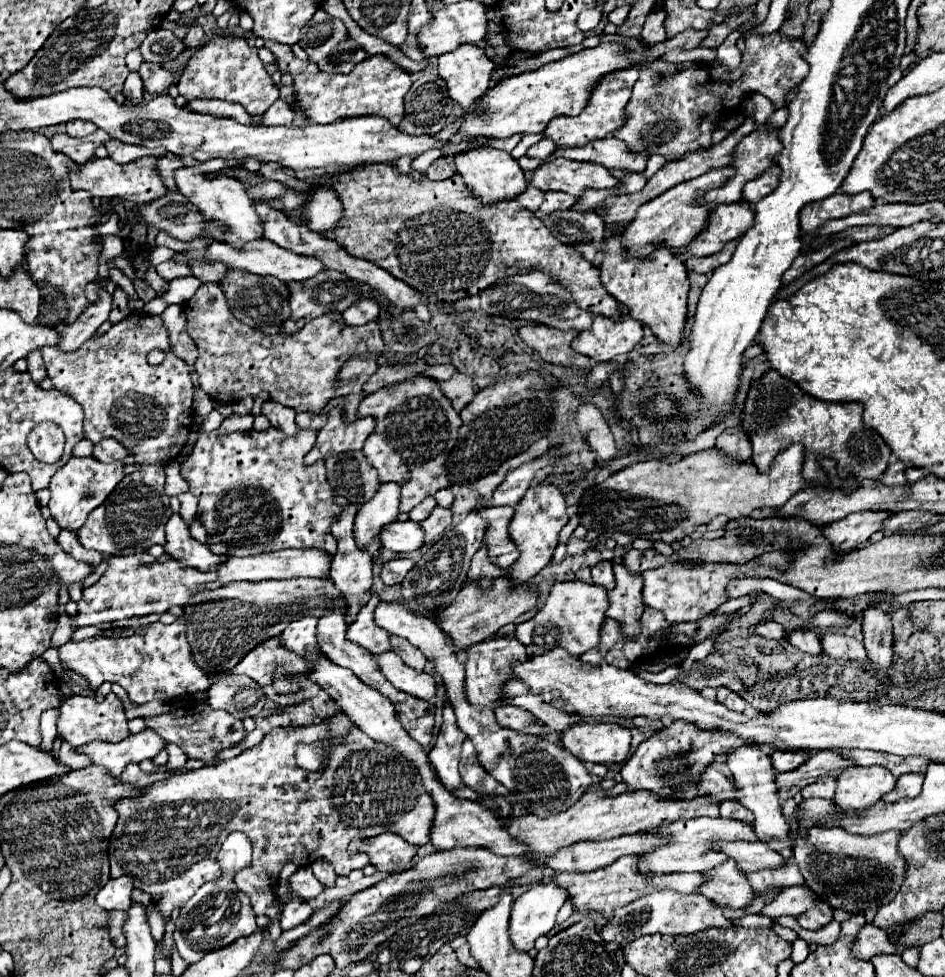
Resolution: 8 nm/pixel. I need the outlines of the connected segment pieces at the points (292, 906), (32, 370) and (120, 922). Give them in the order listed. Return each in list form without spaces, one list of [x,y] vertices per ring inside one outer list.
[[[290,901],[282,909],[282,917],[280,917],[282,931],[288,931],[288,929],[292,929],[296,925],[302,925],[304,921],[310,919],[312,913],[314,911],[312,911],[312,907],[306,901]]]
[[[32,351],[26,357],[28,361],[28,373],[32,375],[32,381],[36,385],[40,385],[42,379],[46,379],[46,369],[44,369],[44,361],[42,361],[42,353],[40,351]]]
[[[110,913],[108,927],[110,927],[110,937],[116,947],[126,947],[126,937],[124,937],[124,923],[126,923],[126,913]]]

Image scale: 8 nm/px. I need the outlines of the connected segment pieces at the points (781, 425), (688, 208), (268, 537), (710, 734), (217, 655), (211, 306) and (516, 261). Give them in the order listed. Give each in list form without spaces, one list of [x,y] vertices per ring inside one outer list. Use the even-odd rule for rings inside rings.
[[[770,369],[750,385],[744,409],[742,429],[746,429],[752,443],[752,463],[760,473],[766,473],[778,453],[788,449],[792,443],[804,445],[805,461],[802,476],[806,483],[824,483],[828,473],[820,467],[818,457],[830,457],[836,461],[840,479],[856,477],[858,481],[878,479],[892,461],[892,451],[884,439],[862,423],[860,403],[826,403],[804,393],[794,381],[788,381],[778,371]],[[852,441],[852,461],[850,461]]]
[[[726,165],[722,169],[712,169],[710,173],[704,173],[698,179],[680,183],[680,185],[668,189],[666,193],[662,193],[660,197],[640,205],[634,221],[624,231],[624,247],[630,251],[632,257],[646,257],[648,253],[652,253],[652,249],[658,243],[666,243],[668,247],[690,245],[694,241],[694,237],[704,231],[704,227],[708,225],[708,217],[710,217],[710,207],[700,205],[698,199],[706,191],[722,187],[728,179],[734,177],[734,173],[736,173],[736,169],[732,165]]]
[[[282,429],[264,431],[256,437],[252,431],[238,431],[230,435],[202,433],[198,435],[192,453],[182,461],[182,477],[190,485],[190,493],[198,497],[196,519],[208,533],[208,543],[224,543],[230,547],[256,547],[258,551],[278,551],[284,547],[316,547],[328,553],[336,553],[336,539],[330,533],[330,523],[340,513],[340,505],[332,501],[334,491],[326,481],[326,469],[322,461],[314,465],[304,463],[304,455],[314,447],[316,433],[312,429],[300,429],[288,437]]]
[[[672,721],[670,727],[664,727],[656,731],[650,739],[642,741],[634,751],[634,755],[622,765],[620,773],[624,781],[638,781],[638,779],[642,781],[648,777],[656,777],[664,781],[664,785],[660,787],[684,787],[684,799],[686,797],[704,799],[698,795],[698,783],[704,771],[710,767],[714,755],[747,744],[751,742],[736,737],[734,733],[724,733],[720,729],[700,729],[694,723],[688,725],[686,721]]]
[[[288,579],[288,581],[236,581],[218,589],[202,587],[190,597],[194,603],[186,605],[184,621],[188,643],[196,665],[206,671],[228,671],[258,643],[280,635],[286,625],[304,615],[324,617],[330,611],[346,615],[346,597],[332,579]]]
[[[202,283],[194,293],[194,297],[184,305],[184,313],[188,317],[188,335],[194,339],[198,347],[198,361],[194,367],[198,373],[200,389],[220,403],[234,403],[244,397],[256,397],[260,391],[266,391],[270,399],[294,407],[296,411],[320,411],[334,397],[338,371],[342,369],[342,365],[350,355],[366,355],[366,353],[380,355],[384,351],[384,341],[380,337],[376,321],[350,327],[344,325],[340,313],[326,313],[324,317],[308,321],[296,333],[290,335],[278,333],[274,337],[268,337],[258,329],[252,329],[242,321],[238,321],[236,317],[232,317],[226,295],[218,283]]]
[[[378,163],[328,177],[326,183],[338,191],[344,205],[344,215],[338,229],[326,237],[338,241],[354,257],[368,259],[370,253],[370,261],[382,269],[388,269],[388,273],[406,285],[418,287],[418,291],[426,295],[434,295],[438,301],[454,303],[464,297],[478,295],[502,277],[542,271],[564,285],[564,289],[570,291],[574,303],[592,317],[606,315],[616,319],[620,315],[618,301],[608,295],[600,283],[598,267],[590,265],[574,247],[556,241],[544,223],[532,211],[518,205],[516,199],[500,201],[500,205],[492,207],[480,205],[480,201],[468,193],[460,173],[454,173],[444,181],[430,181],[428,177],[414,179],[412,175],[400,175],[394,164]]]

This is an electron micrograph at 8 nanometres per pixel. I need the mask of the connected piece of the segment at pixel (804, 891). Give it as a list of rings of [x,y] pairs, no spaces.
[[[806,885],[786,887],[778,893],[778,897],[774,901],[764,905],[760,915],[768,915],[770,919],[778,919],[780,915],[798,917],[800,913],[808,911],[814,905],[814,899],[816,899],[816,895]]]

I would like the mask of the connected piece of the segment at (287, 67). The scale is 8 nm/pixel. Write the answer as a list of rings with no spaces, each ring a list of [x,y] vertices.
[[[372,55],[360,61],[348,75],[328,75],[310,61],[282,61],[282,71],[294,75],[294,93],[306,115],[316,123],[332,123],[344,117],[380,115],[396,119],[404,115],[404,95],[412,85],[412,77],[386,55]]]

